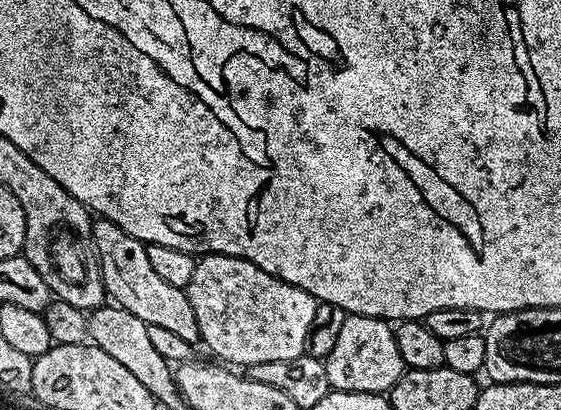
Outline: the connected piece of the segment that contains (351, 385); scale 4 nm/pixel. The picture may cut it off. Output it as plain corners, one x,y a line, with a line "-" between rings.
362,314
346,316
343,328
335,339
335,348
331,348
331,352
323,361
330,387
343,392
385,394
407,369
403,356
399,356
394,327
386,319

